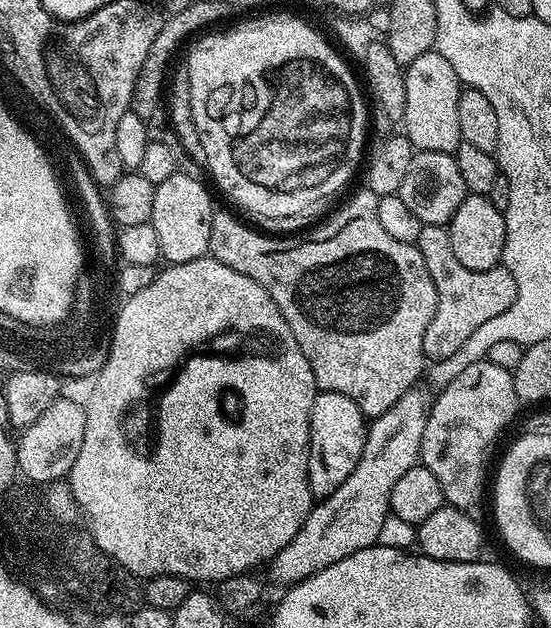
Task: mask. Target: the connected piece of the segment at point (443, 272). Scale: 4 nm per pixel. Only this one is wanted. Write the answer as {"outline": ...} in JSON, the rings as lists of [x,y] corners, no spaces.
{"outline":[[[427,226],[421,232],[422,242],[417,243],[417,248],[424,257],[437,292],[436,312],[424,334],[422,353],[425,359],[438,361],[452,356],[481,324],[506,312],[515,302],[518,289],[515,278],[505,265],[499,264],[484,270],[466,268],[453,253],[447,229]]]}

